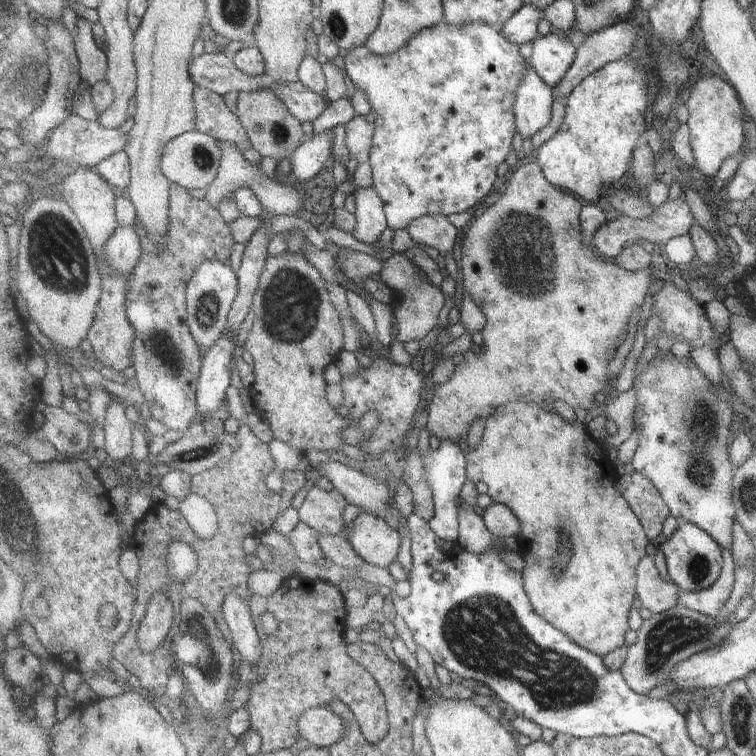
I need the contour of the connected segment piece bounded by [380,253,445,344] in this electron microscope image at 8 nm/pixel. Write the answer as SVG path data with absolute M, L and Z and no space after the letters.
M395 253L385 264L380 276L386 286L399 292L402 297L402 301L394 312L396 341L404 343L415 340L425 344L439 330L439 314L445 300L441 286L433 285L428 280L427 274L409 260L406 253Z

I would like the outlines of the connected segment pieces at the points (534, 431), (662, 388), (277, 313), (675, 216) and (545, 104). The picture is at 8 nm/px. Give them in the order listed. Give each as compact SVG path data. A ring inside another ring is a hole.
M514 401L499 406L487 418L482 439L475 448L466 450L465 453L468 479L482 486L493 503L505 504L519 518L520 532L516 540L519 545L525 546L525 550L527 550L523 557L526 562L525 569L522 571L523 580L527 595L530 596L531 603L534 604L538 614L552 626L561 630L563 634L569 636L575 644L587 648L593 654L599 654L601 658L605 659L605 656L611 654L613 650L623 648L625 634L627 634L627 630L630 630L629 611L633 610L633 600L635 600L635 594L638 590L638 565L647 555L647 546L649 546L650 541L647 538L647 534L645 534L645 530L643 530L643 526L641 526L641 522L639 522L639 518L635 516L635 512L627 504L625 496L622 496L617 488L621 471L614 458L609 455L602 445L602 439L593 438L587 430L587 426L578 419L575 422L573 420L569 422L558 411L547 411L541 408L539 404L534 404L533 402Z
M668 350L663 354L664 357L656 355L653 360L649 361L648 364L642 370L637 369L638 376L635 376L635 400L637 400L637 406L635 406L635 412L643 410L643 414L638 417L638 424L636 426L638 430L638 447L632 458L632 466L635 471L645 474L651 483L661 492L661 497L663 498L663 504L667 506L670 515L676 518L681 518L685 522L693 524L701 528L714 540L715 543L718 543L719 546L723 548L731 547L731 526L733 526L733 516L734 509L731 502L731 478L733 476L734 466L729 462L727 458L727 436L730 432L733 432L733 411L739 409L734 401L731 392L725 385L719 386L719 388L713 388L705 378L703 374L699 372L699 368L693 364L691 356L686 356L683 358L682 363L677 360L673 354Z
M285 250L278 256L271 256L260 279L259 288L252 305L253 323L245 341L245 350L254 358L254 383L251 395L260 409L260 418L270 425L274 439L283 440L293 448L305 453L307 450L339 451L345 444L343 432L351 427L349 419L341 418L329 404L325 394L328 383L325 380L327 366L335 363L344 350L344 329L342 318L331 303L327 284L321 272L305 260L301 254Z
M679 198L666 200L649 218L636 219L621 215L618 219L605 223L592 240L592 244L601 254L616 259L625 248L627 242L640 242L641 240L652 243L665 244L669 239L688 234L688 228L693 221L687 203Z
M527 60L527 74L515 92L516 127L521 138L529 138L535 142L543 128L549 126L554 104L553 89L546 84Z

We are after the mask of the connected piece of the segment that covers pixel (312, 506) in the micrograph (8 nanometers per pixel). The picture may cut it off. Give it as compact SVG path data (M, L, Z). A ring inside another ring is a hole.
M309 485L307 492L299 509L302 521L324 536L341 535L345 528L343 512L350 505L349 500L336 489L326 492Z

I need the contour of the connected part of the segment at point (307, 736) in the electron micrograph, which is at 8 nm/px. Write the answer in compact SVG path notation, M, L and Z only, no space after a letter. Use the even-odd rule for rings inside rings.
M316 707L301 714L298 723L302 741L319 748L337 745L345 735L343 720L329 707Z

